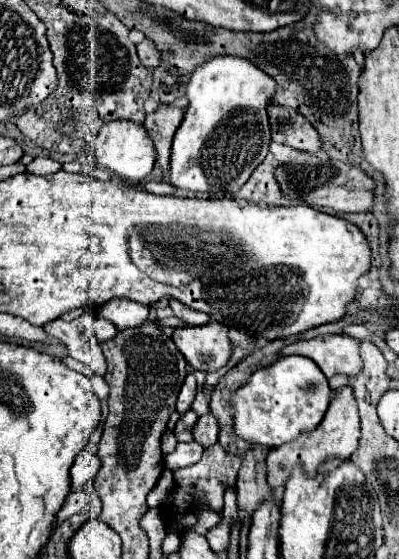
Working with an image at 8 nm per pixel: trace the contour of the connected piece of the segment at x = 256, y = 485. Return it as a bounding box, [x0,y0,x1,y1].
[237,445,273,519]

